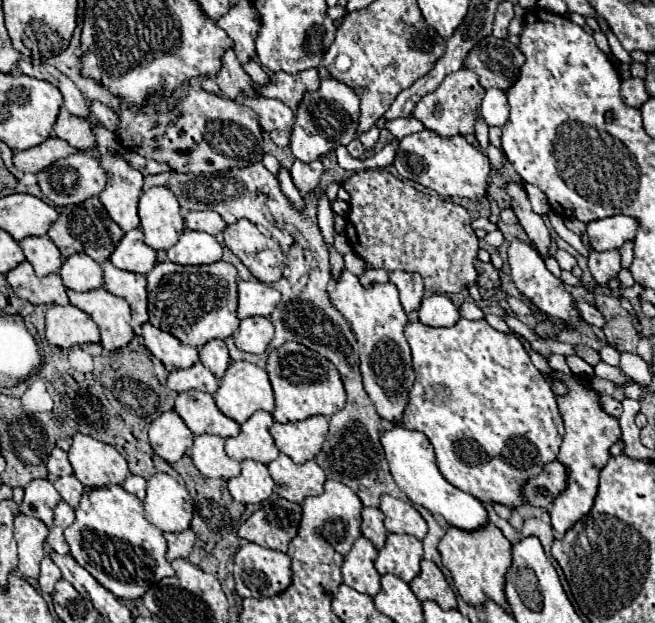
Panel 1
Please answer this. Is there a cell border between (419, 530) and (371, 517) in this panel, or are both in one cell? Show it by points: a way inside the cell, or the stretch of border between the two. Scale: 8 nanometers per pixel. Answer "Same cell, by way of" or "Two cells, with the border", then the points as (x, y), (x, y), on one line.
Two cells, with the border (380, 507), (380, 510), (384, 513), (384, 524), (385, 527), (388, 529), (389, 533)

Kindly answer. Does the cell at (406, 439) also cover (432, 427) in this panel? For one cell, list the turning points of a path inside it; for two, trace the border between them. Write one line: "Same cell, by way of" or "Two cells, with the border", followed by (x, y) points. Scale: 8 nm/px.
Two cells, with the border (401, 423), (406, 428), (419, 430), (425, 434), (425, 437), (428, 437), (435, 450), (436, 464), (442, 476), (448, 480)

